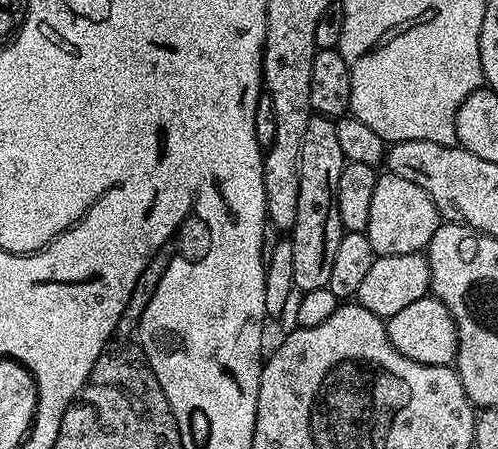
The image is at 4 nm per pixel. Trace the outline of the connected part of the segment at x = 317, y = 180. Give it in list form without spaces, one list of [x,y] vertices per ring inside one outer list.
[[[311,116],[307,120],[307,128],[303,131],[301,159],[298,164],[298,212],[291,231],[295,256],[293,285],[301,292],[329,285],[331,267],[335,264],[335,251],[339,248],[339,240],[343,233],[339,220],[337,189],[339,176],[343,172],[346,161],[343,148],[339,148],[339,140],[335,137],[336,127],[337,123],[334,119]]]

